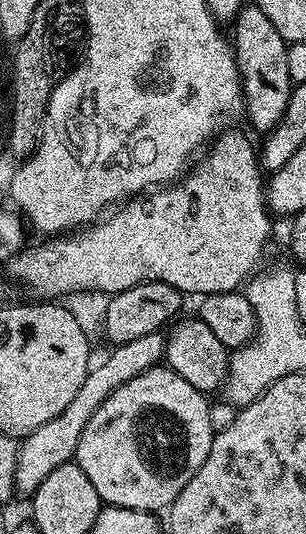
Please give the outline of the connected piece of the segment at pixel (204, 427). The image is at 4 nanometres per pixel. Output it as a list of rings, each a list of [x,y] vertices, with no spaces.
[[[158,364],[115,388],[115,392],[111,392],[111,396],[99,404],[98,410],[83,428],[75,461],[83,472],[87,472],[87,480],[91,480],[105,506],[150,512],[168,511],[175,496],[183,492],[187,480],[191,480],[191,476],[199,472],[203,460],[207,460],[207,452],[211,452],[215,431],[209,411],[211,402],[205,398],[208,397],[202,391],[191,388],[183,376],[164,364]]]

